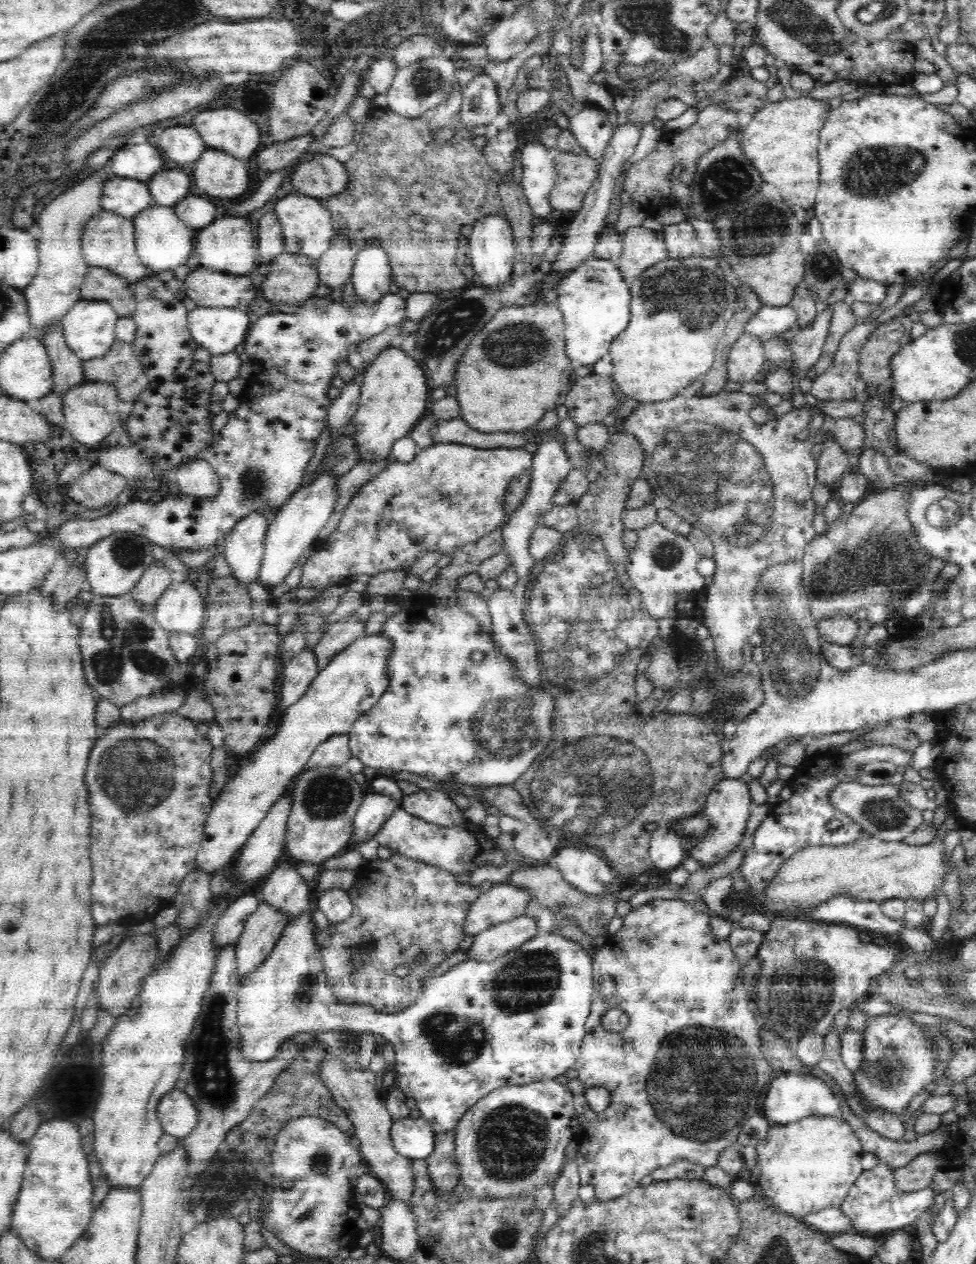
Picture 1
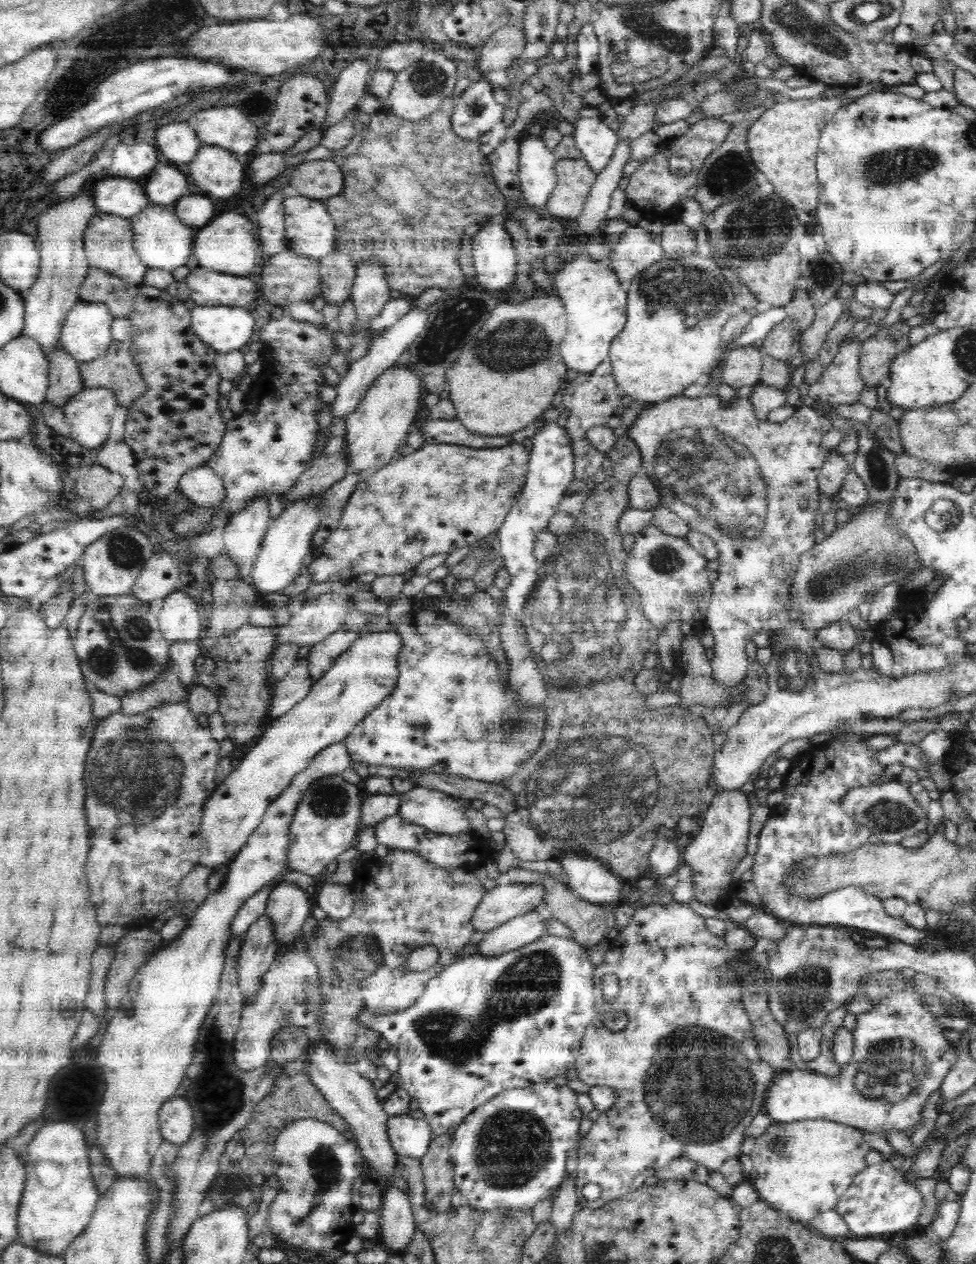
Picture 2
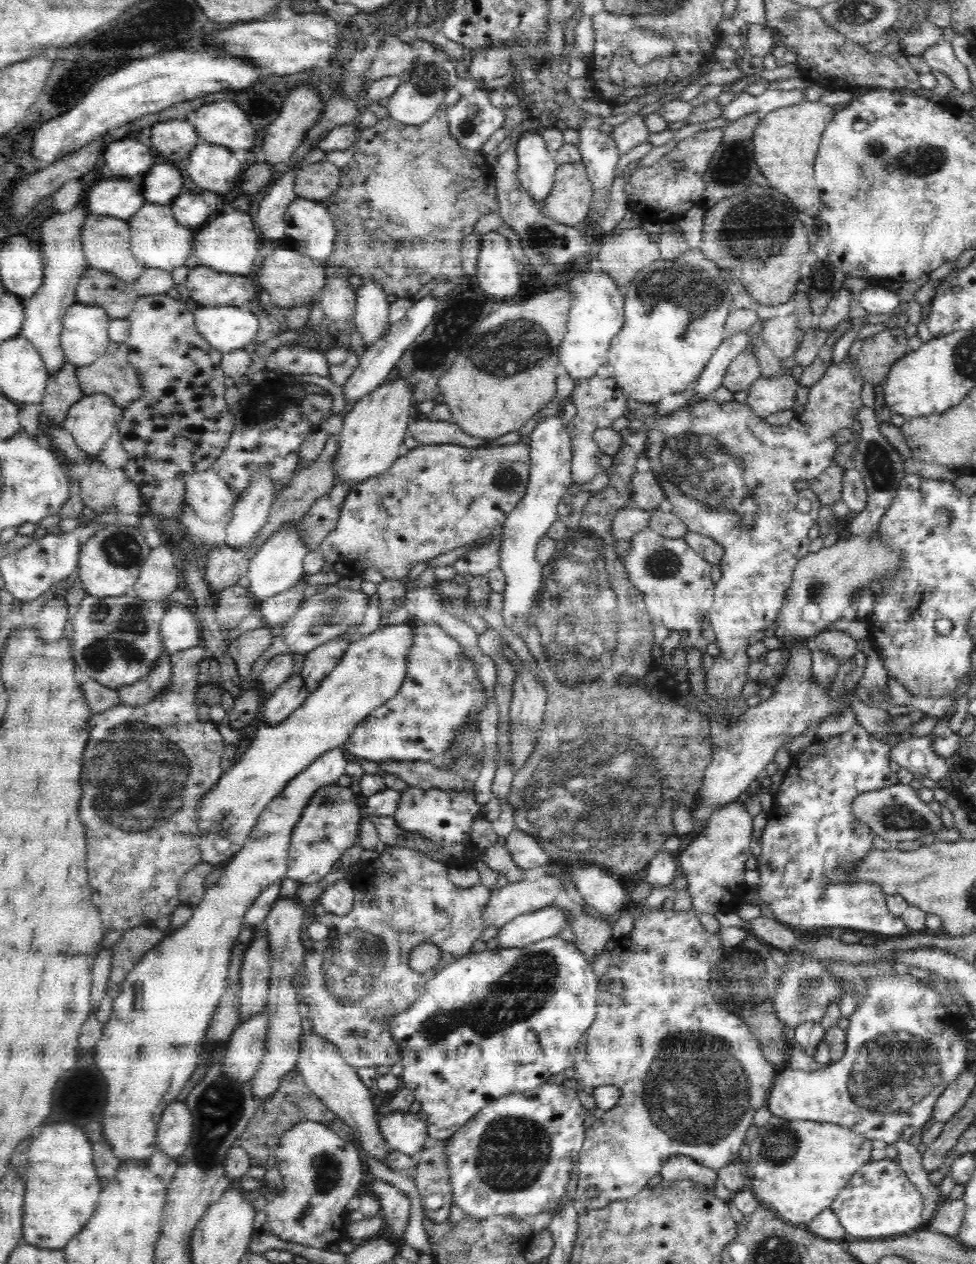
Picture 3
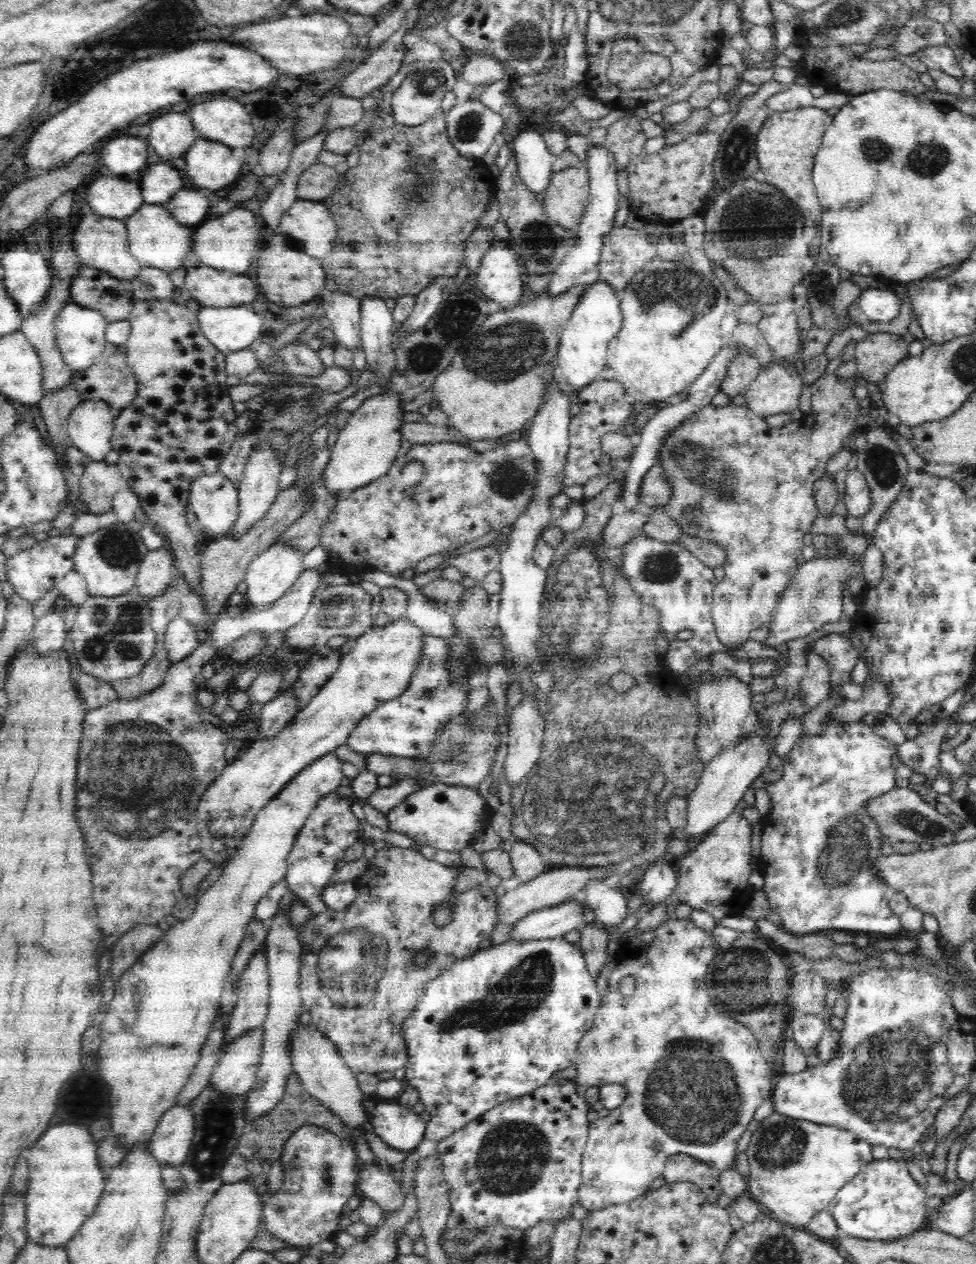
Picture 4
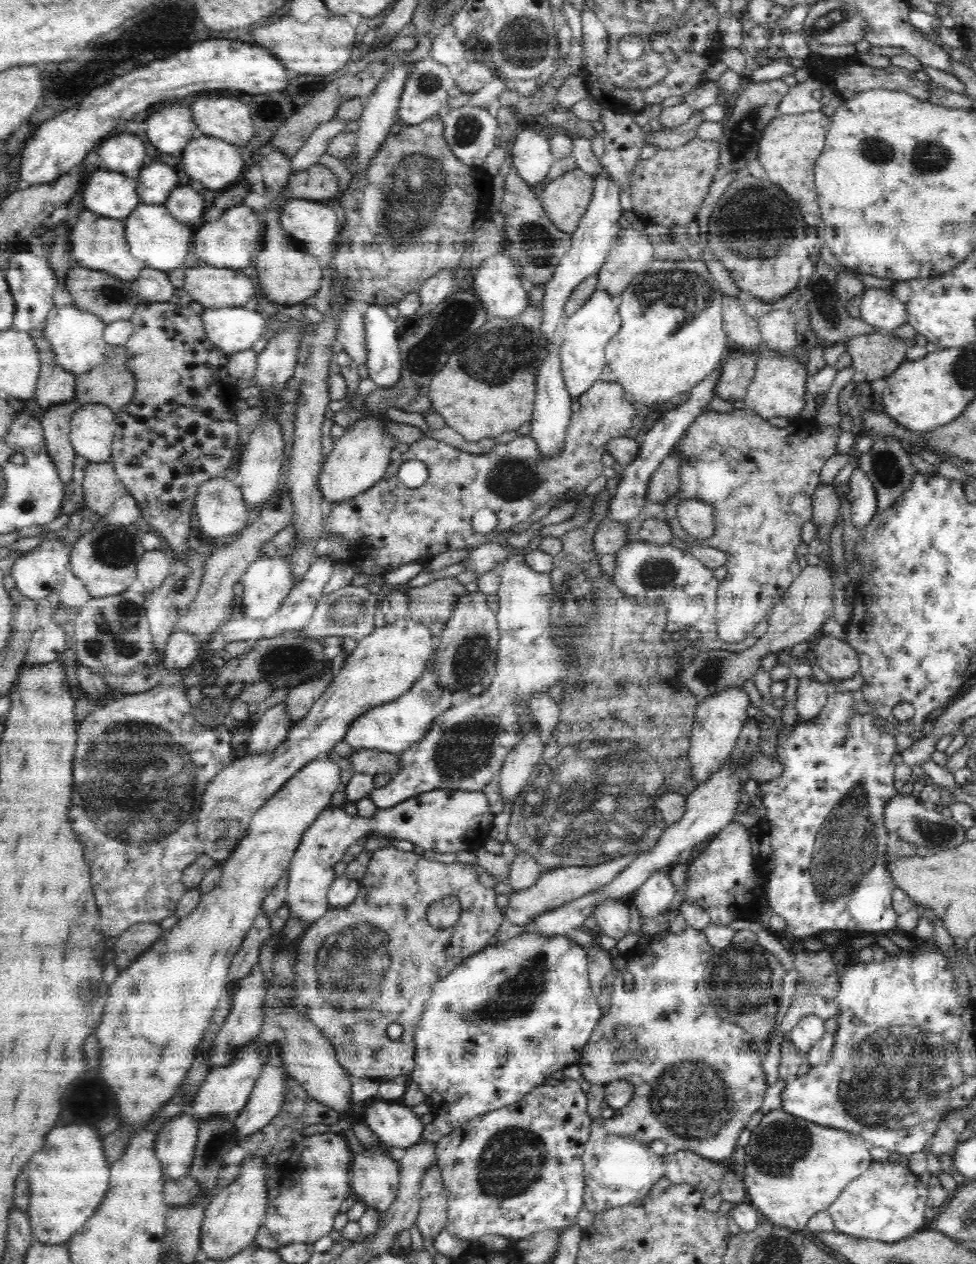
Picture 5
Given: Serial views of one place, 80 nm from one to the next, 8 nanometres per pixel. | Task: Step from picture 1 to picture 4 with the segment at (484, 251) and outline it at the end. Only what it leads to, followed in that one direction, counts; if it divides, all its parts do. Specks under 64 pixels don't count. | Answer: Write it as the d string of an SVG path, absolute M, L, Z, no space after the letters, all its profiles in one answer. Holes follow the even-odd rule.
M495 241L476 271L476 288L486 300L494 300L501 310L510 310L526 299L520 277L522 271L516 252L506 242Z

